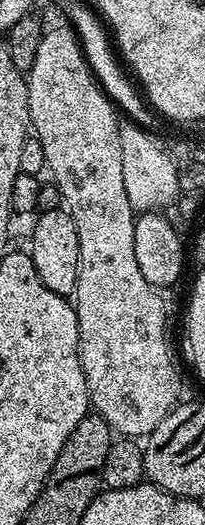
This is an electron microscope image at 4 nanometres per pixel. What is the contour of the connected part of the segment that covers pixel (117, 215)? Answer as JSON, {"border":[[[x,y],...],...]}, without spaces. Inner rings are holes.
{"border":[[[70,26],[62,27],[48,27],[44,31],[41,46],[37,46],[37,59],[33,61],[31,71],[26,73],[27,97],[29,98],[29,114],[31,115],[33,134],[41,142],[41,146],[45,146],[46,171],[49,176],[51,172],[52,178],[55,179],[55,184],[59,187],[60,194],[63,195],[64,202],[62,201],[62,203],[65,205],[65,210],[73,218],[73,226],[77,226],[79,249],[77,250],[77,282],[75,283],[73,303],[79,323],[79,361],[87,379],[90,407],[98,415],[103,416],[107,425],[120,437],[146,438],[181,400],[181,396],[179,396],[179,368],[175,365],[174,358],[171,357],[170,346],[167,345],[167,308],[163,305],[163,300],[159,297],[162,295],[157,289],[149,282],[145,282],[145,277],[141,275],[141,269],[137,267],[137,254],[133,254],[133,230],[137,213],[129,202],[129,194],[125,194],[125,178],[121,174],[120,113],[111,97],[103,91],[99,81],[95,79],[95,74],[91,71],[91,64],[83,55],[83,46],[79,43],[78,36],[75,35],[75,29]]]}

